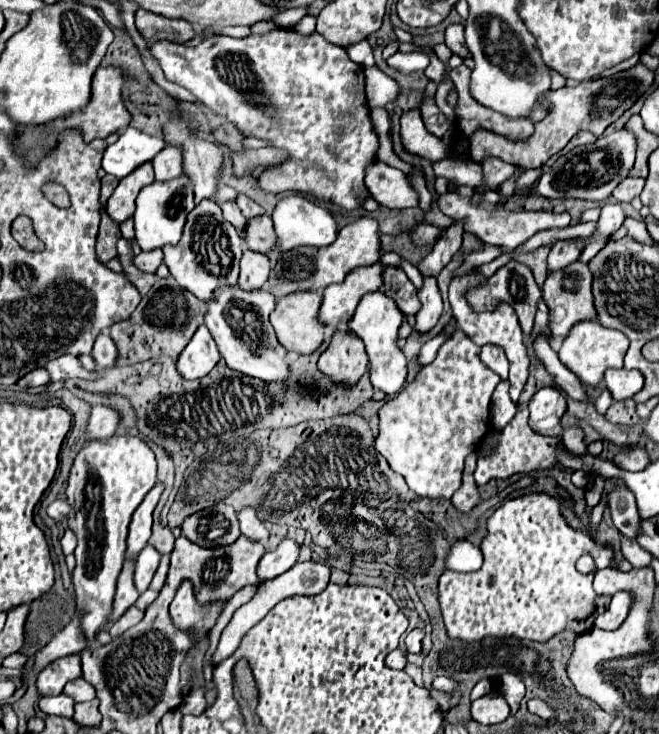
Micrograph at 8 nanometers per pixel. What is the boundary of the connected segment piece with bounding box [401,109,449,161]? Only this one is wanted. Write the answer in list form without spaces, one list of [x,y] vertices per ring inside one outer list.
[[[409,109],[401,117],[401,139],[409,153],[417,153],[431,161],[445,159],[449,147],[435,135],[431,135],[421,119],[419,109]]]

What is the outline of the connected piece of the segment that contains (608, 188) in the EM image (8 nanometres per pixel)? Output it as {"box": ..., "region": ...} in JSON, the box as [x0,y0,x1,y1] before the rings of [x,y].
{"box":[537,131,635,201],"region":[[[615,131],[609,137],[601,135],[591,145],[581,145],[557,159],[539,179],[537,193],[547,199],[593,199],[603,201],[627,177],[635,161],[635,137],[629,131]]]}

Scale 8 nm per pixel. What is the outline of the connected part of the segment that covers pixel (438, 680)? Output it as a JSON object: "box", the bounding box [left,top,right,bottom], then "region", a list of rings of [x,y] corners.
{"box":[432,677,459,692],"region":[[[435,677],[432,685],[433,688],[443,692],[452,692],[459,689],[459,681],[455,681],[451,677]]]}

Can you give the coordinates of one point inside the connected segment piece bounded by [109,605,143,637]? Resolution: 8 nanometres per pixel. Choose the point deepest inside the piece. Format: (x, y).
(132, 616)

